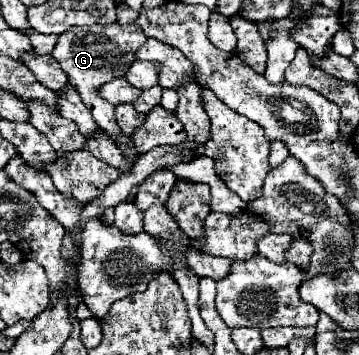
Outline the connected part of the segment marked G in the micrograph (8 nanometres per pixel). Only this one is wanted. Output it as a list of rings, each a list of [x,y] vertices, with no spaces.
[[[90,25],[90,27],[72,27],[66,33],[62,33],[58,37],[58,43],[52,51],[52,57],[60,63],[60,69],[68,75],[68,83],[72,83],[78,91],[80,97],[84,99],[84,103],[88,103],[88,109],[94,115],[94,121],[108,133],[110,139],[118,141],[120,127],[114,119],[114,105],[104,103],[104,99],[100,99],[96,95],[96,87],[100,87],[100,83],[106,83],[108,79],[114,77],[124,77],[124,71],[128,71],[128,63],[136,61],[136,47],[140,47],[140,43],[144,43],[144,33],[136,27],[136,25]]]

